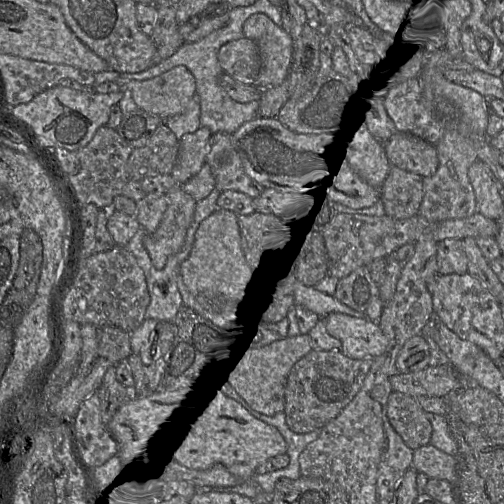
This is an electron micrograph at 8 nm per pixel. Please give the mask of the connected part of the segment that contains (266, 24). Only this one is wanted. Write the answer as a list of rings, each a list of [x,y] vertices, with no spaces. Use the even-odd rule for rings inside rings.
[[[264,13],[251,15],[244,22],[243,34],[257,43],[261,54],[262,69],[254,85],[260,89],[280,85],[287,78],[293,60],[294,41],[291,36]]]

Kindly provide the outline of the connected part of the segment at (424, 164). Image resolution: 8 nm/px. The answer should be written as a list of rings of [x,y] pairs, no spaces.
[[[404,134],[391,135],[385,145],[385,156],[390,166],[390,170],[400,170],[422,179],[433,176],[439,165],[436,148],[417,137]]]

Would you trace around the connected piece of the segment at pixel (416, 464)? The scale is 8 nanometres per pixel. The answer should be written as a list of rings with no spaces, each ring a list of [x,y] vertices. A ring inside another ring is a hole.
[[[429,443],[414,450],[411,467],[415,468],[418,473],[425,473],[429,478],[447,480],[455,484],[458,458]]]

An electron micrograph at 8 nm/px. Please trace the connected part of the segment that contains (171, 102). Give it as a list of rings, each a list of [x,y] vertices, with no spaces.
[[[176,66],[147,80],[119,78],[120,90],[130,90],[137,106],[163,119],[182,113],[196,96],[196,81],[185,66]]]

